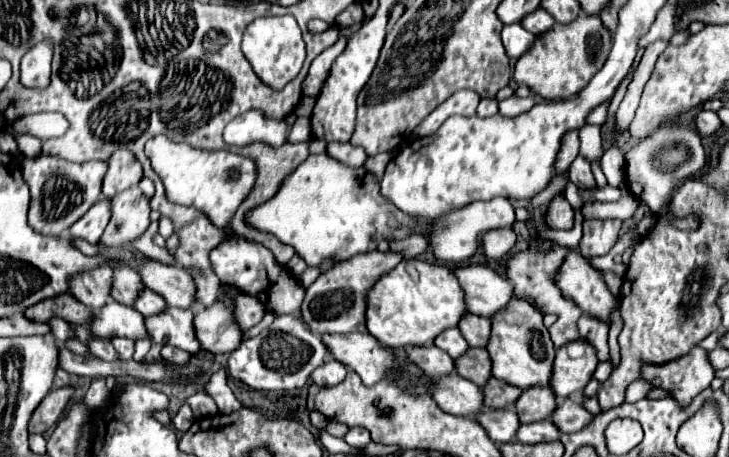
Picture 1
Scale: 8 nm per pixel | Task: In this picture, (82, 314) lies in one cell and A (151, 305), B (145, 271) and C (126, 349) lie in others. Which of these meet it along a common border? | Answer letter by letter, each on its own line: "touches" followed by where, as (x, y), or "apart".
A: apart
B: apart
C: apart

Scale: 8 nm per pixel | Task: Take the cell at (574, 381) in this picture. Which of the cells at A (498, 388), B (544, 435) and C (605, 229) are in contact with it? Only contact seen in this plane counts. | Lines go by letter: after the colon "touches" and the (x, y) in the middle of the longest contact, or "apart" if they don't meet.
A: apart
B: apart
C: apart

